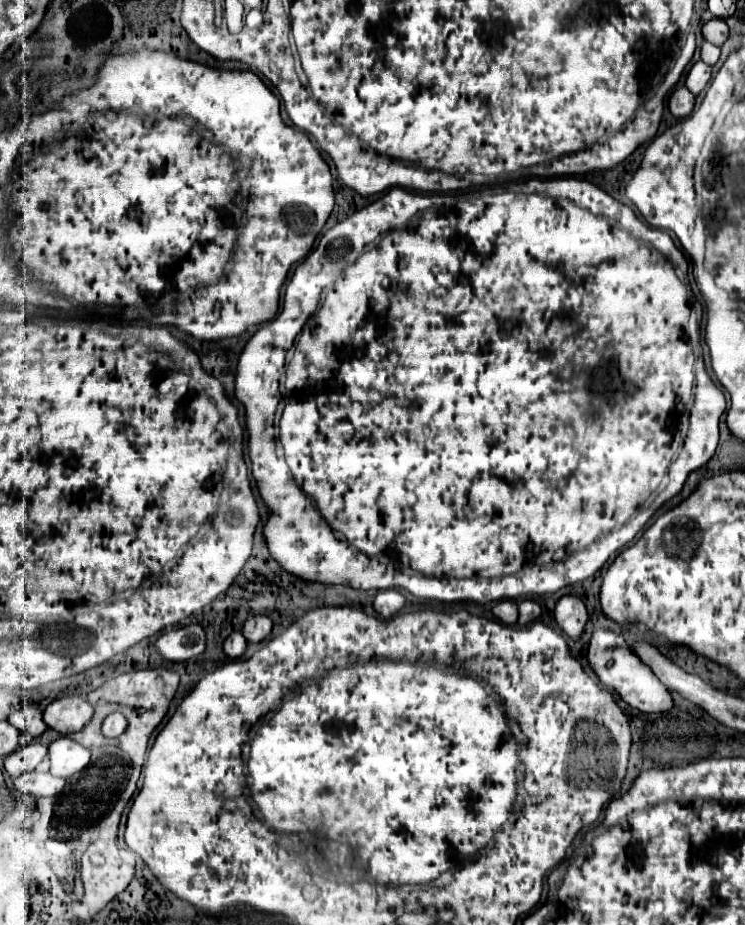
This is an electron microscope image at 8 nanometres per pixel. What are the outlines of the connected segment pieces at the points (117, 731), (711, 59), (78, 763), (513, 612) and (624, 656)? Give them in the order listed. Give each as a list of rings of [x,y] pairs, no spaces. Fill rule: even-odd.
[[[111,713],[111,715],[105,717],[105,721],[101,725],[101,733],[103,733],[103,737],[115,739],[115,737],[119,737],[125,731],[125,727],[127,727],[125,717],[121,713]]]
[[[703,43],[703,47],[701,47],[701,59],[707,63],[707,65],[715,65],[717,63],[717,59],[719,59],[719,47],[715,47],[715,45],[711,45],[711,43]]]
[[[59,737],[49,745],[49,759],[51,775],[67,779],[79,773],[89,763],[89,749],[69,737]]]
[[[499,601],[499,603],[493,605],[493,615],[499,621],[503,621],[503,623],[513,625],[513,623],[517,623],[517,603],[513,603],[513,601]]]
[[[595,629],[591,635],[591,643],[587,649],[587,661],[599,681],[615,691],[629,707],[641,713],[661,713],[673,709],[673,697],[669,689],[655,677],[655,673],[629,649],[623,637],[607,629]]]

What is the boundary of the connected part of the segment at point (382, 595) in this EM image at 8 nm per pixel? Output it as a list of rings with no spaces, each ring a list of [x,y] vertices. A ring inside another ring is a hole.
[[[379,591],[373,601],[373,609],[379,617],[391,617],[403,607],[403,603],[405,597],[399,591]]]

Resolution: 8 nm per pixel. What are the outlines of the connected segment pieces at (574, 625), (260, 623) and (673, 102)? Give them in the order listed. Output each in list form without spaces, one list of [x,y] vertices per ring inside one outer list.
[[[565,595],[559,599],[559,603],[555,605],[555,621],[557,625],[573,639],[579,641],[585,629],[585,623],[589,619],[587,609],[583,605],[583,601],[575,595]]]
[[[265,615],[249,617],[243,625],[243,637],[249,643],[261,643],[269,637],[269,633],[271,633],[271,619]]]
[[[687,87],[675,89],[669,97],[669,111],[675,117],[687,117],[693,111],[693,105],[695,105],[695,95]]]

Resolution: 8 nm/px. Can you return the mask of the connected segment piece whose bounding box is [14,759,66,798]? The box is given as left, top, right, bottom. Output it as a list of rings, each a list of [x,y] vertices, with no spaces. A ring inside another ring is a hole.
[[[49,759],[43,760],[34,771],[23,773],[14,780],[14,786],[17,791],[33,797],[55,797],[63,791],[66,781],[56,778],[50,782]]]

